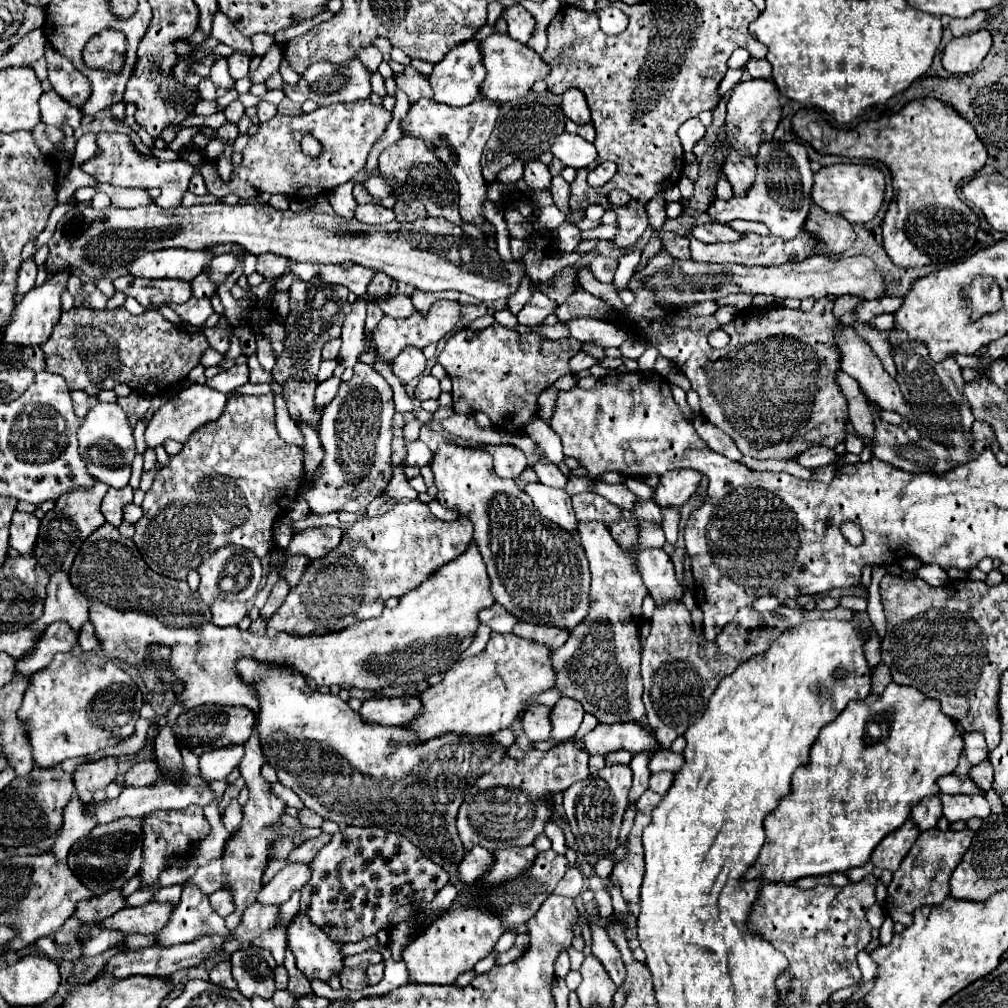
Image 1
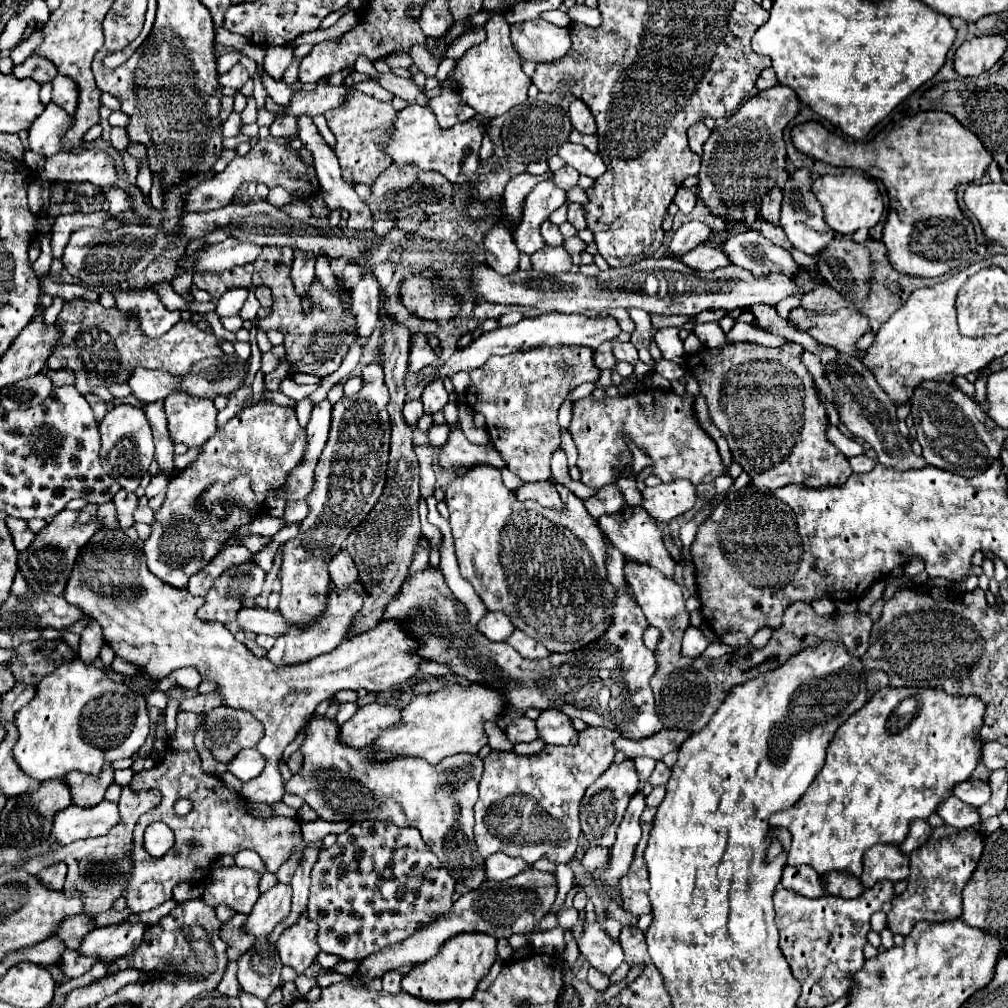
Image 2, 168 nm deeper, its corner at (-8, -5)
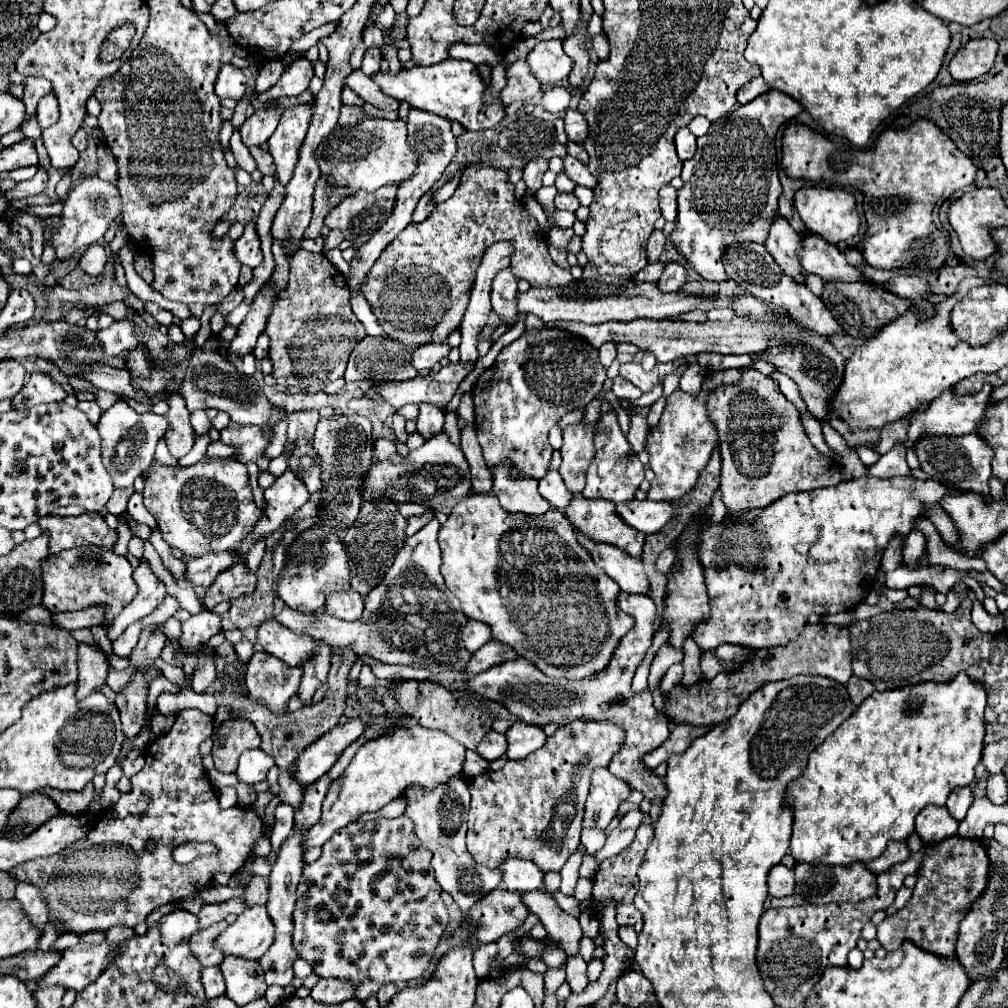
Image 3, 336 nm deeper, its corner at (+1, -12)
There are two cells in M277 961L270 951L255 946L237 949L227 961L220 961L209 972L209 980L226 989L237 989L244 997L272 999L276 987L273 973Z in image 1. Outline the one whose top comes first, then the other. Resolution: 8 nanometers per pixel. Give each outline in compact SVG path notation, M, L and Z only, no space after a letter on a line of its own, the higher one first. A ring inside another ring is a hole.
M255 946L237 949L230 955L229 964L237 983L237 991L244 997L251 1000L252 997L272 999L276 990L273 973L277 961L270 951Z
M229 960L220 961L209 972L209 980L215 983L215 985L226 989L237 989L237 983L234 976L232 976L232 968Z

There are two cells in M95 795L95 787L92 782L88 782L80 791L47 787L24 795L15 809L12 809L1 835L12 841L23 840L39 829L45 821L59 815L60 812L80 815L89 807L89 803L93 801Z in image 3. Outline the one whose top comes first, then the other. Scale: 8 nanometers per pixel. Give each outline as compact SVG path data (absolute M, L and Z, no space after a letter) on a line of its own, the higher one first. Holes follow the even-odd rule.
M88 782L85 788L80 791L60 790L47 787L43 789L43 793L51 797L52 801L55 801L56 807L59 807L60 812L75 815L83 813L96 795L92 782Z
M43 790L34 791L22 796L15 809L12 809L1 835L12 841L23 840L59 813L59 807L51 797Z

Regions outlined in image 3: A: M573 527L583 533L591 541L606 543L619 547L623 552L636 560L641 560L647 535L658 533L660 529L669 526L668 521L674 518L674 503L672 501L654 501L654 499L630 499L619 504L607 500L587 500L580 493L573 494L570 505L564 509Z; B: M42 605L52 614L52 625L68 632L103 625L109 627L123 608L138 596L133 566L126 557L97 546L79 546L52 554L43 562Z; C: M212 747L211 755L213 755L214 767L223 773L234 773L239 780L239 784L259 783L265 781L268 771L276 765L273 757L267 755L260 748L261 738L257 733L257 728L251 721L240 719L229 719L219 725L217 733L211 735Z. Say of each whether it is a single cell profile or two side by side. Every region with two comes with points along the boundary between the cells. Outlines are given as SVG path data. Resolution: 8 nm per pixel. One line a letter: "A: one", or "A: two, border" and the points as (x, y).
A: two, border (616, 504), (615, 511), (626, 524), (647, 534)
B: two, border (52, 614), (66, 610), (79, 610), (97, 604), (103, 610), (103, 624)
C: two, border (259, 748), (244, 751), (238, 757), (234, 772)

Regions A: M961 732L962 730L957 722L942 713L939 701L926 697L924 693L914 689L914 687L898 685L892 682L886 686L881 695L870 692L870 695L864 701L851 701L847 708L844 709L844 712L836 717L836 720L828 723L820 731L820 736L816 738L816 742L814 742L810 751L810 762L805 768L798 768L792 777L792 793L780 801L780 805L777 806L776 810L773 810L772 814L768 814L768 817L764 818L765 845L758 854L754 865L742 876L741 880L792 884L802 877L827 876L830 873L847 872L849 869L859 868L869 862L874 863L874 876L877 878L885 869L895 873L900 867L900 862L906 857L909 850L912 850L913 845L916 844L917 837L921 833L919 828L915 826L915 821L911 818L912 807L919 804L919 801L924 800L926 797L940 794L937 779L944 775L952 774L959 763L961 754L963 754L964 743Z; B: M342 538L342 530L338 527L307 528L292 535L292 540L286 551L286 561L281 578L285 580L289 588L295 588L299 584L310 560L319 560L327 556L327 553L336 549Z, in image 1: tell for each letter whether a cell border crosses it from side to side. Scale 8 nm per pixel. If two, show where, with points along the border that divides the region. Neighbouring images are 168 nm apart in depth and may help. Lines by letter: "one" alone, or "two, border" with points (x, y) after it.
A: two, border (910, 818), (890, 832), (872, 850), (870, 861)
B: two, border (309, 560), (302, 553), (295, 553), (286, 561)

